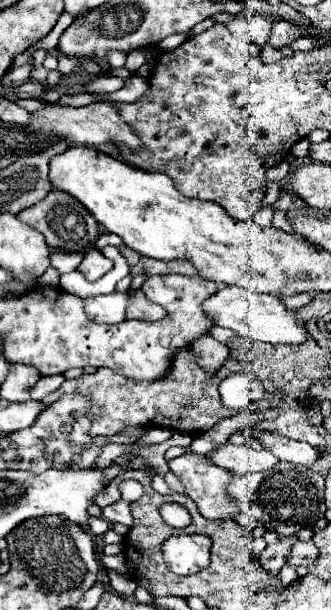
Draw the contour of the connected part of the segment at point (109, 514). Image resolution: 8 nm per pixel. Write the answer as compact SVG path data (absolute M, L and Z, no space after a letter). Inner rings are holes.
M118 501L114 505L108 505L102 509L102 517L110 523L122 523L126 527L130 527L134 523L132 513L130 513L130 505L126 501Z

